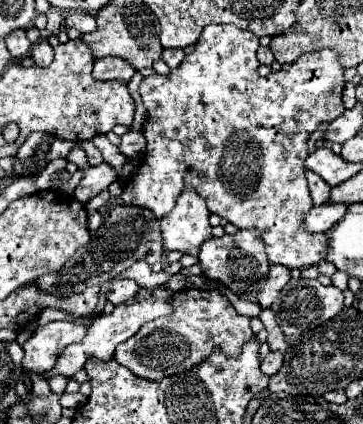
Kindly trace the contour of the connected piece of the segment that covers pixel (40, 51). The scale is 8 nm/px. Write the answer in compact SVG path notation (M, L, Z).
M39 41L39 43L33 47L31 57L35 59L35 65L47 67L47 65L53 61L53 47L51 47L47 41Z

